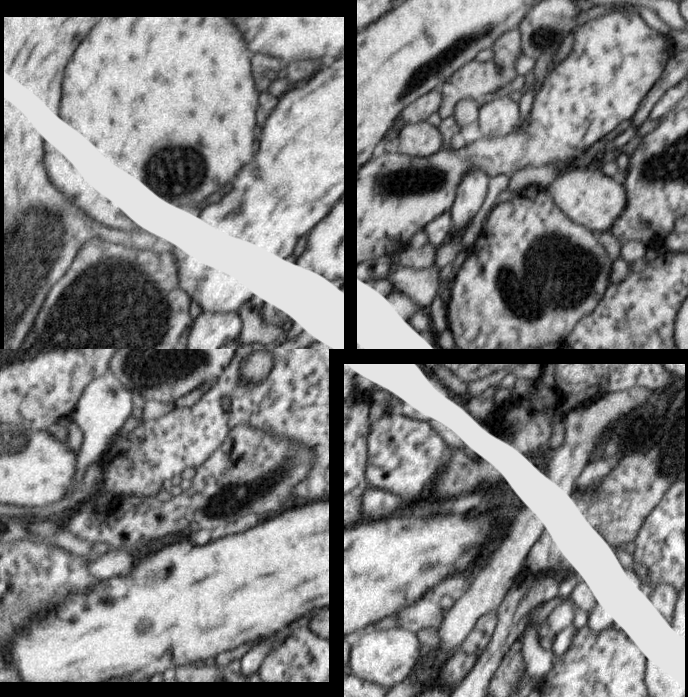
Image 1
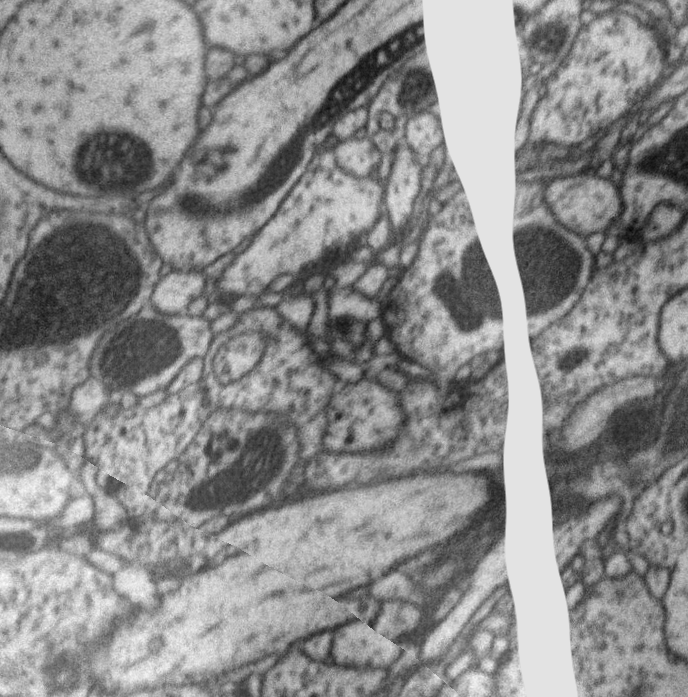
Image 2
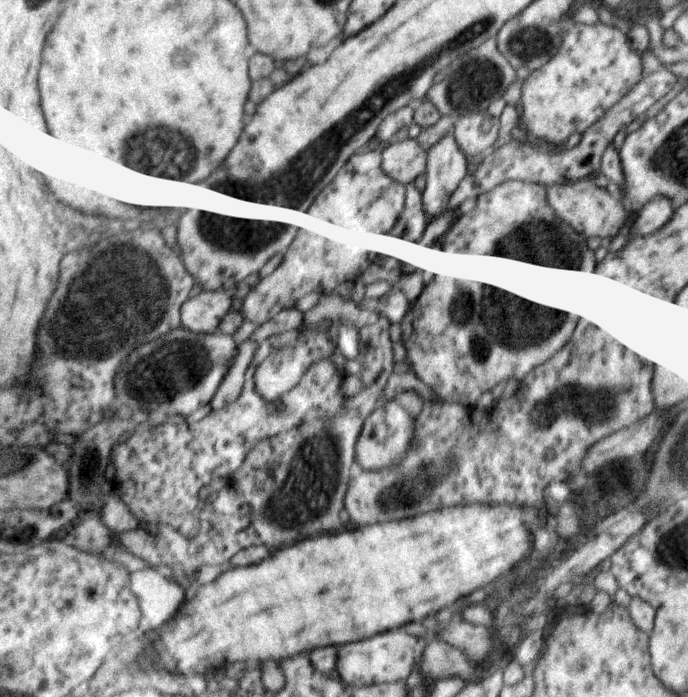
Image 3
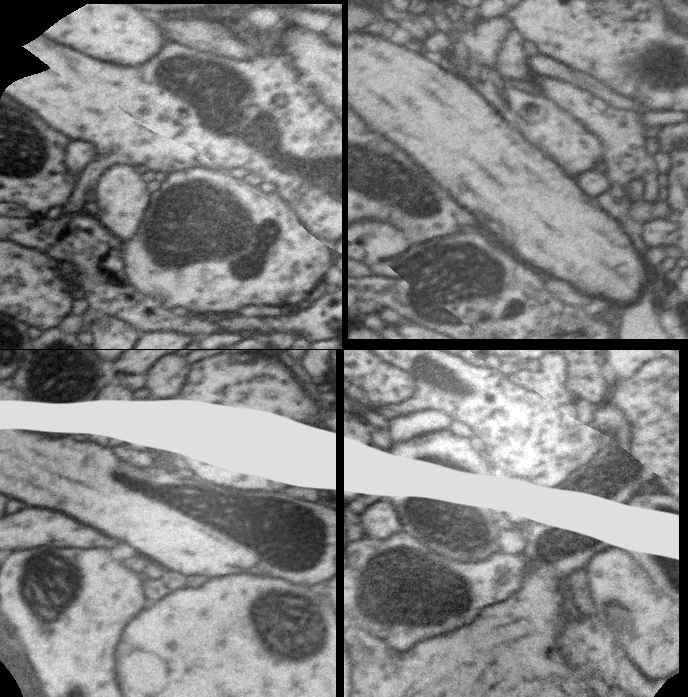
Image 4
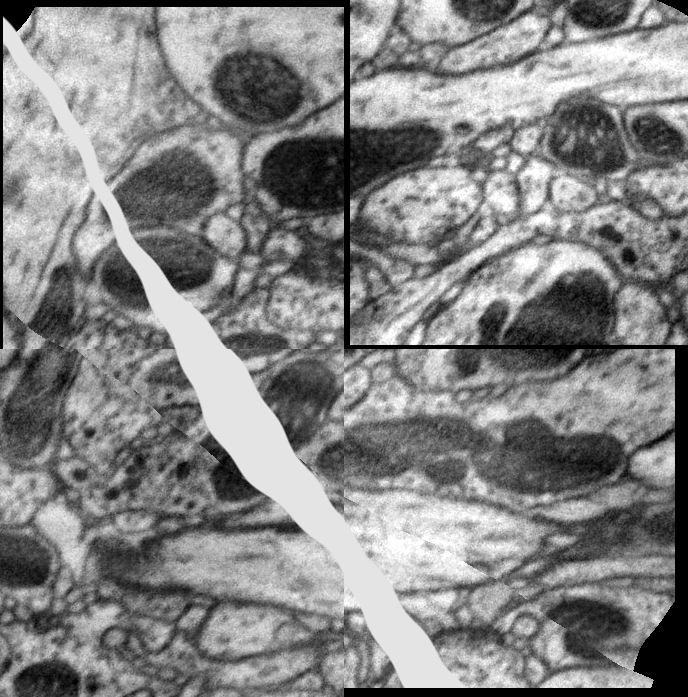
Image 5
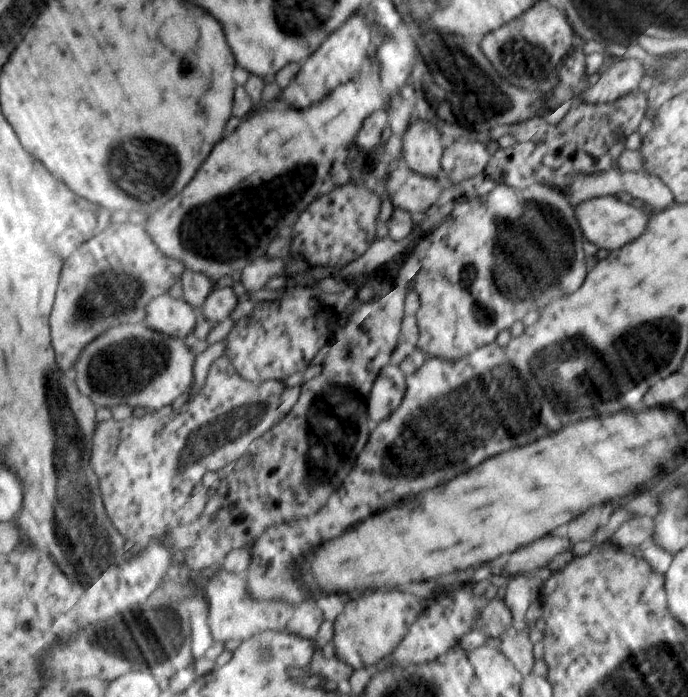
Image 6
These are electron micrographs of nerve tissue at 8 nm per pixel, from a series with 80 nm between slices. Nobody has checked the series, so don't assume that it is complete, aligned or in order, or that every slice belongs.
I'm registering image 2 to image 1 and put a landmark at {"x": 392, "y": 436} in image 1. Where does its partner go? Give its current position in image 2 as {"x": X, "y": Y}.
{"x": 365, "y": 406}

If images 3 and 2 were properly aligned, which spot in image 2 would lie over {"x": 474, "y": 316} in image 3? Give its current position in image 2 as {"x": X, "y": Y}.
{"x": 453, "y": 293}

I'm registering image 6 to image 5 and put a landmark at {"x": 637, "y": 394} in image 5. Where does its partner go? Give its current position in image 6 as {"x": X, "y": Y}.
{"x": 660, "y": 271}

